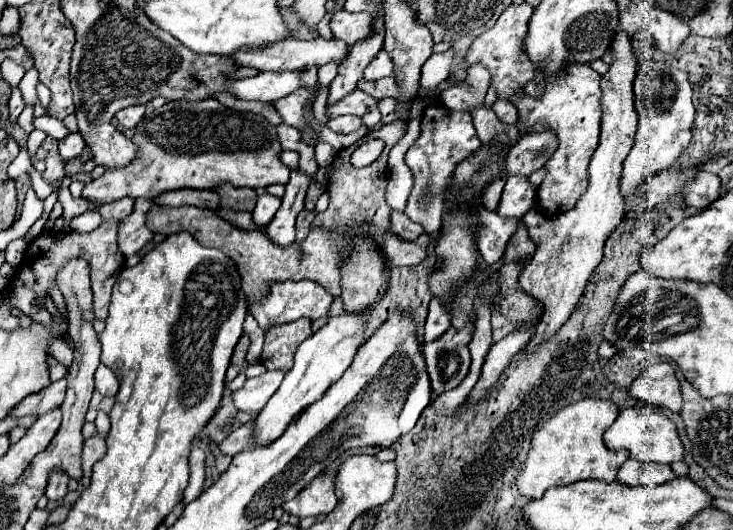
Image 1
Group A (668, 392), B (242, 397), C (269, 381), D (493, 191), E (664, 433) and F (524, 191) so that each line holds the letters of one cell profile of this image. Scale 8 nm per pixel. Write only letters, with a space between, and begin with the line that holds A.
A
B C
D
E
F

